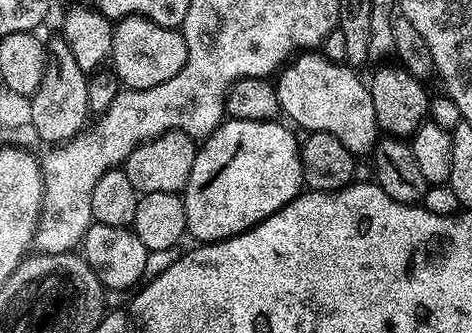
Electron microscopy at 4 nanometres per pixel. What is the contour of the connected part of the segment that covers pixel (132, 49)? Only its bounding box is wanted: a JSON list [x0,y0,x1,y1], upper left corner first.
[110,17,187,91]

